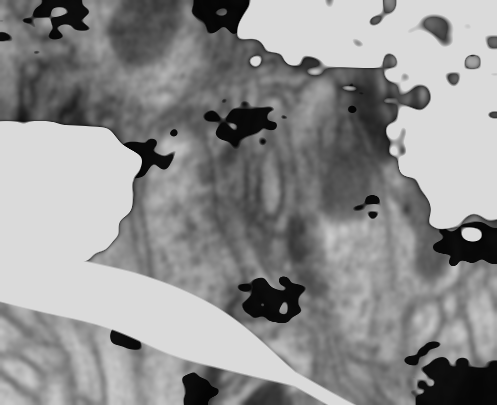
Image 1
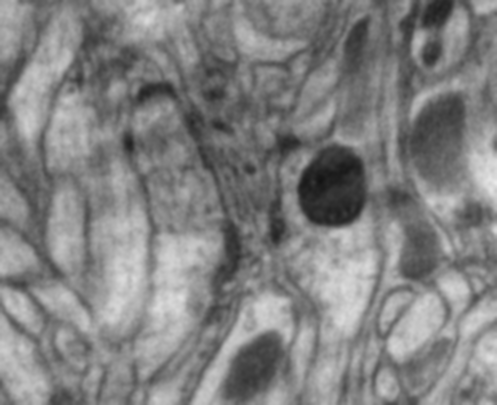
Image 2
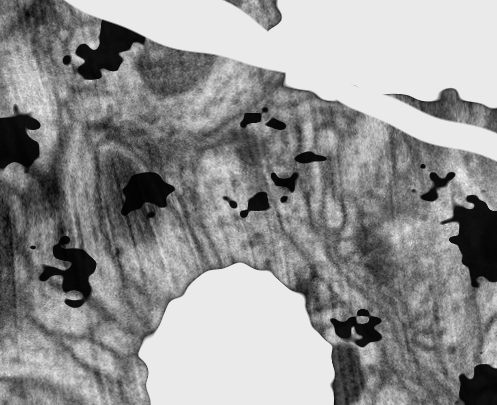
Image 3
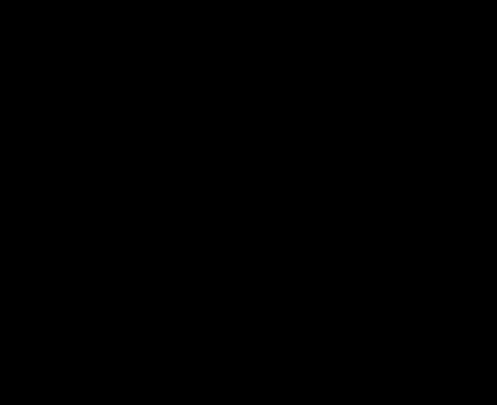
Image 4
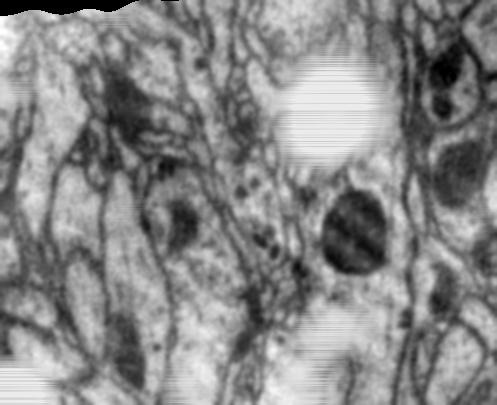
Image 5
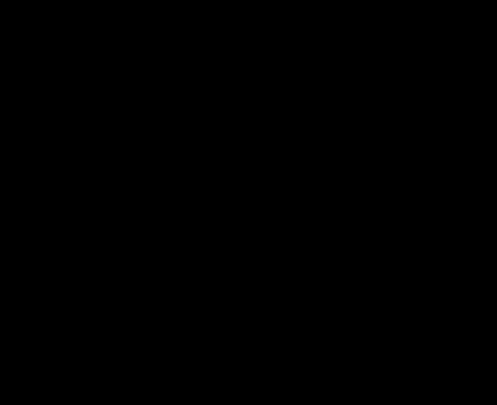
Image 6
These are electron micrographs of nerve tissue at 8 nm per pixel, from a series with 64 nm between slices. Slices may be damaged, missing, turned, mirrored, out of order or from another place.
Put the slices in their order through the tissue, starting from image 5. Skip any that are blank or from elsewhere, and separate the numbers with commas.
5, 2, 1, 3

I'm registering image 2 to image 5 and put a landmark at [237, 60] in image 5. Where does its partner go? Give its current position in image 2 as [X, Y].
[218, 0]

